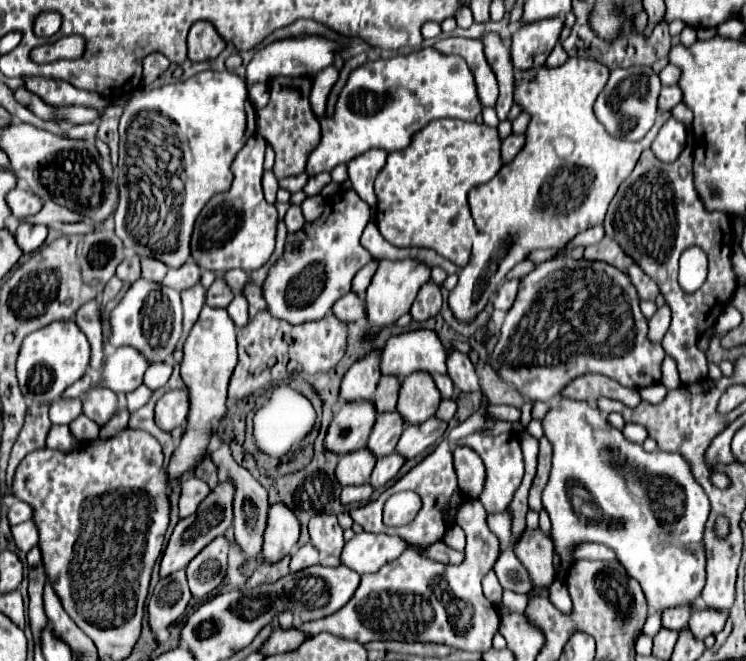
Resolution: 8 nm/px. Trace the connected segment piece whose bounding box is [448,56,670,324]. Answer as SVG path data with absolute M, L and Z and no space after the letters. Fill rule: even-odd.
M568 58L558 68L530 68L514 74L514 102L522 106L526 114L530 114L530 124L526 128L526 144L522 152L486 184L476 186L468 194L468 202L472 208L472 216L478 226L478 234L474 238L470 262L460 270L458 284L448 296L448 306L454 312L458 322L468 324L480 314L490 298L494 296L496 288L504 282L504 276L526 258L528 252L536 248L564 248L578 232L594 224L602 224L604 214L608 210L610 200L614 198L618 186L628 178L642 154L642 150L650 148L658 128L670 118L670 112L660 112L654 128L640 140L640 142L626 142L612 138L602 124L596 120L592 106L598 98L598 92L606 86L610 78L610 68L600 64L592 58Z

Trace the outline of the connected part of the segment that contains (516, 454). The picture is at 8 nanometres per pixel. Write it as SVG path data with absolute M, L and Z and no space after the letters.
M506 432L500 436L482 436L482 434L472 434L466 438L466 446L470 446L484 462L486 466L486 482L484 482L484 490L482 496L478 496L480 504L488 510L488 512L504 512L516 492L516 488L520 486L524 476L524 460L520 446L518 432Z

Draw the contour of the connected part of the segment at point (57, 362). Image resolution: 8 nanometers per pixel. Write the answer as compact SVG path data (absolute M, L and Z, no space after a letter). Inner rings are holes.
M74 320L50 322L48 326L28 334L22 342L18 360L16 360L16 376L20 390L28 402L50 404L58 400L68 386L82 378L90 362L90 344L86 336L78 330Z

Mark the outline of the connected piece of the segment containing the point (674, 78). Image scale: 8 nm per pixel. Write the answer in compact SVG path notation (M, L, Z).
M668 64L668 66L660 72L660 82L662 82L662 86L674 86L674 84L678 82L678 78L680 78L680 70L678 70L676 66L672 66L672 64Z

